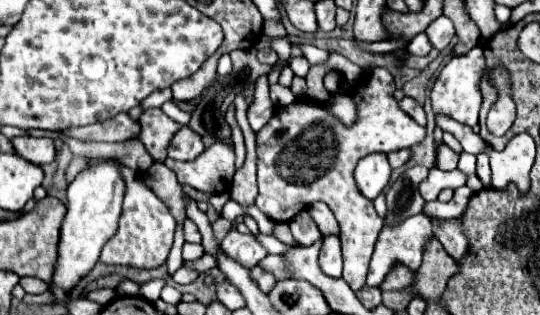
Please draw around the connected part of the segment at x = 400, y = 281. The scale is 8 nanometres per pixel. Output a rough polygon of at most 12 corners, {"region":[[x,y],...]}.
{"region":[[404,265],[388,273],[380,285],[382,291],[404,289],[412,283],[414,273]]}

